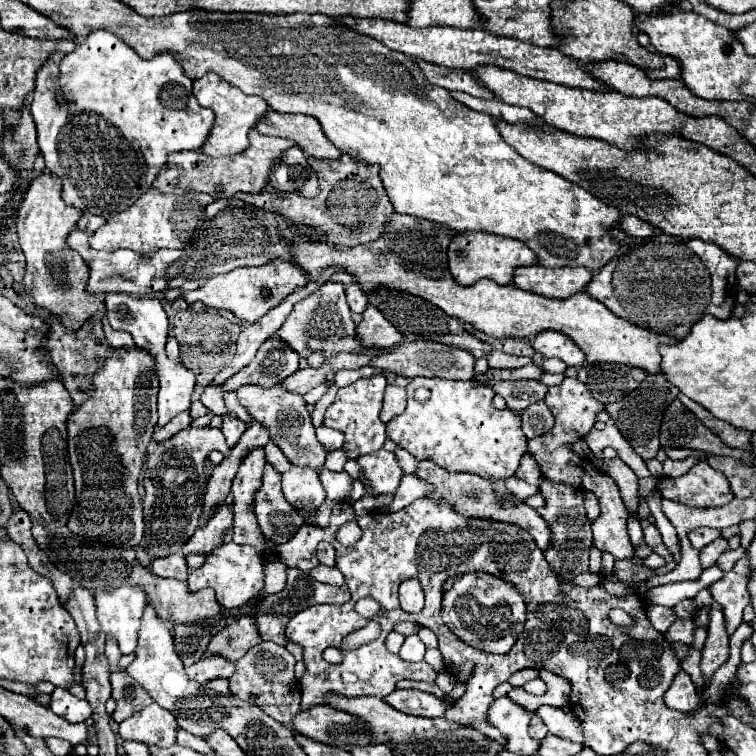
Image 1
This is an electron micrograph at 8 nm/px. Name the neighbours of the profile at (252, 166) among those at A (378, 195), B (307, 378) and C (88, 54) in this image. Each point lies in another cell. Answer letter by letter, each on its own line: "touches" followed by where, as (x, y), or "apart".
A: touches (251, 192)
B: apart
C: touches (168, 159)

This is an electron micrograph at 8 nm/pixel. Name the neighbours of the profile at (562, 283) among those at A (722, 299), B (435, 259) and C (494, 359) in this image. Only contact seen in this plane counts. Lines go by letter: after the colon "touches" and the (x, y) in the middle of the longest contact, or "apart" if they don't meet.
A: touches (589, 282)
B: touches (543, 294)
C: apart

